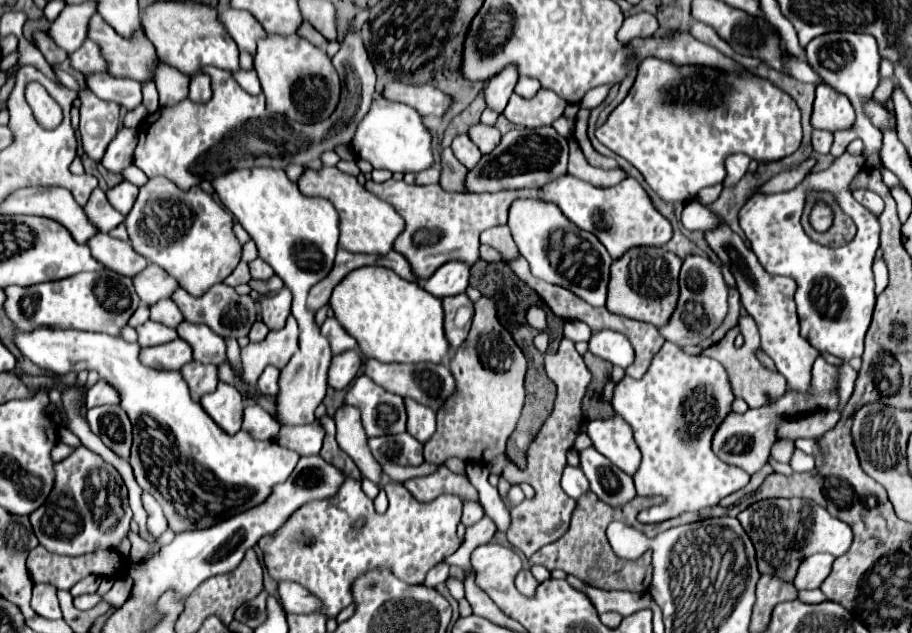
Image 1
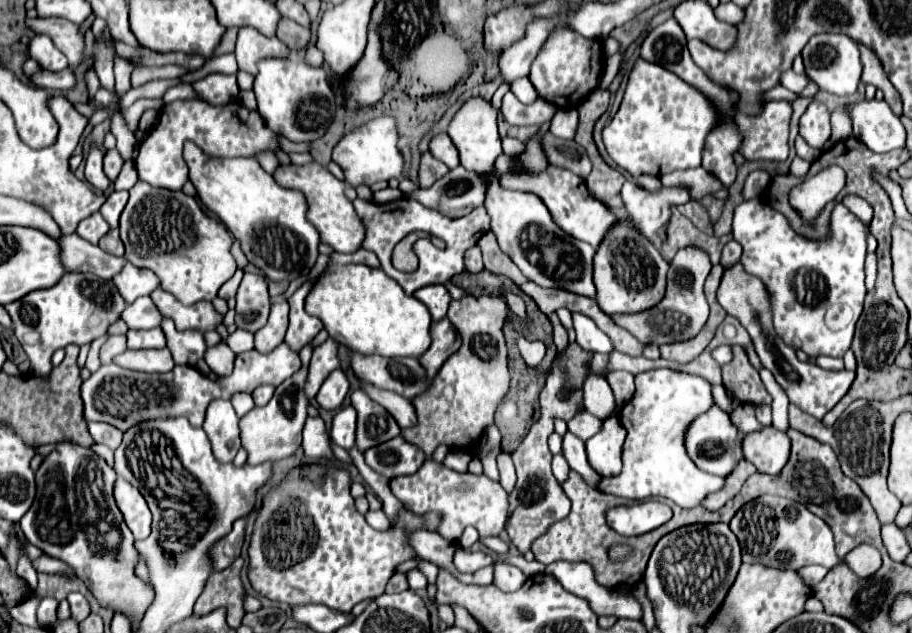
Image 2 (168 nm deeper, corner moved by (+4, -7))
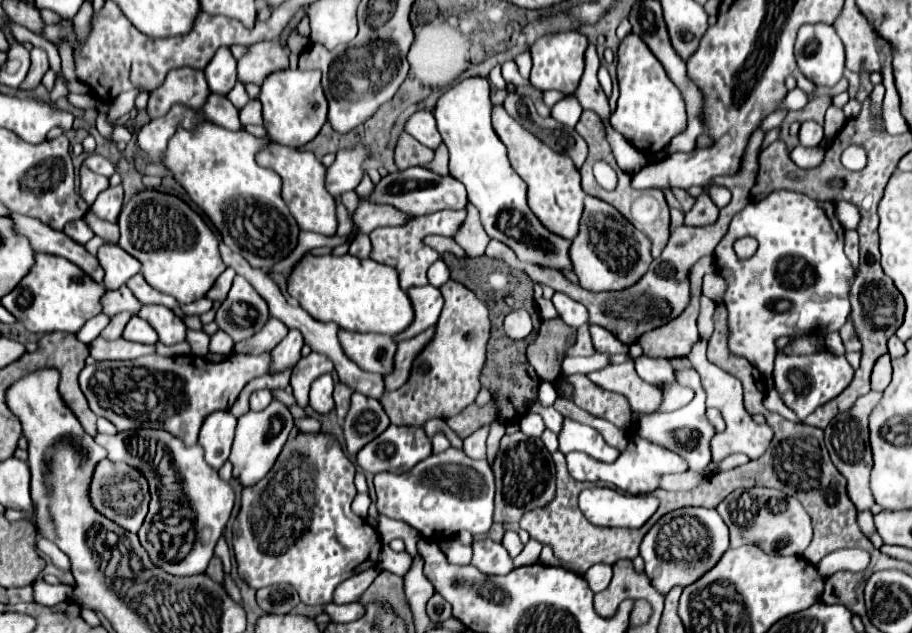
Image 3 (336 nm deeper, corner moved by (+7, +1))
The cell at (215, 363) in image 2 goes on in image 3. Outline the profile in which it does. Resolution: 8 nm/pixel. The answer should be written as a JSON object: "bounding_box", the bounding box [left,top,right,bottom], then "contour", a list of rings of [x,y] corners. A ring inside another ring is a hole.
{"bounding_box":[185,330,209,356],"contour":[[[187,330],[185,336],[187,344],[191,346],[191,352],[197,356],[207,356],[209,354],[209,336],[201,330]]]}

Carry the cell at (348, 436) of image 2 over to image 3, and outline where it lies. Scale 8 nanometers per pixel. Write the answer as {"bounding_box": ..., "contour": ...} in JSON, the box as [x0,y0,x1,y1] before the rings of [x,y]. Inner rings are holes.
{"bounding_box":[333,382,353,420],"contour":[[[335,382],[335,392],[333,392],[333,400],[335,400],[335,412],[337,412],[337,418],[343,420],[347,410],[349,410],[349,398],[353,394],[353,388],[349,388],[347,384],[343,382]]]}

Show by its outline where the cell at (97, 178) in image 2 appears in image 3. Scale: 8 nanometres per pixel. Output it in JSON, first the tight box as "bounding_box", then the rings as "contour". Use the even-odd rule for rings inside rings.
{"bounding_box":[79,168,109,206],"contour":[[[81,168],[81,178],[79,178],[79,194],[81,198],[91,206],[95,202],[95,198],[109,188],[109,180],[105,176],[97,176],[93,172],[89,172],[87,168]]]}

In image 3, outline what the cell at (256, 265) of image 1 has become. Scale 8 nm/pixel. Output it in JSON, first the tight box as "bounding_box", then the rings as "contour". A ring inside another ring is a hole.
{"bounding_box":[215,276,269,344],"contour":[[[235,276],[229,296],[215,314],[215,324],[219,330],[229,334],[237,344],[259,332],[267,320],[269,312],[265,300],[257,296],[255,288],[243,276]]]}

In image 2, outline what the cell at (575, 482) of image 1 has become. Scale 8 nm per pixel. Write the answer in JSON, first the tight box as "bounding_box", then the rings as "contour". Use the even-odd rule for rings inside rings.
{"bounding_box":[552,454,570,484],"contour":[[[560,454],[554,456],[554,460],[552,460],[552,472],[554,472],[554,476],[556,476],[556,480],[558,480],[560,484],[564,484],[564,482],[568,480],[570,466],[568,466],[568,462],[566,462]]]}

